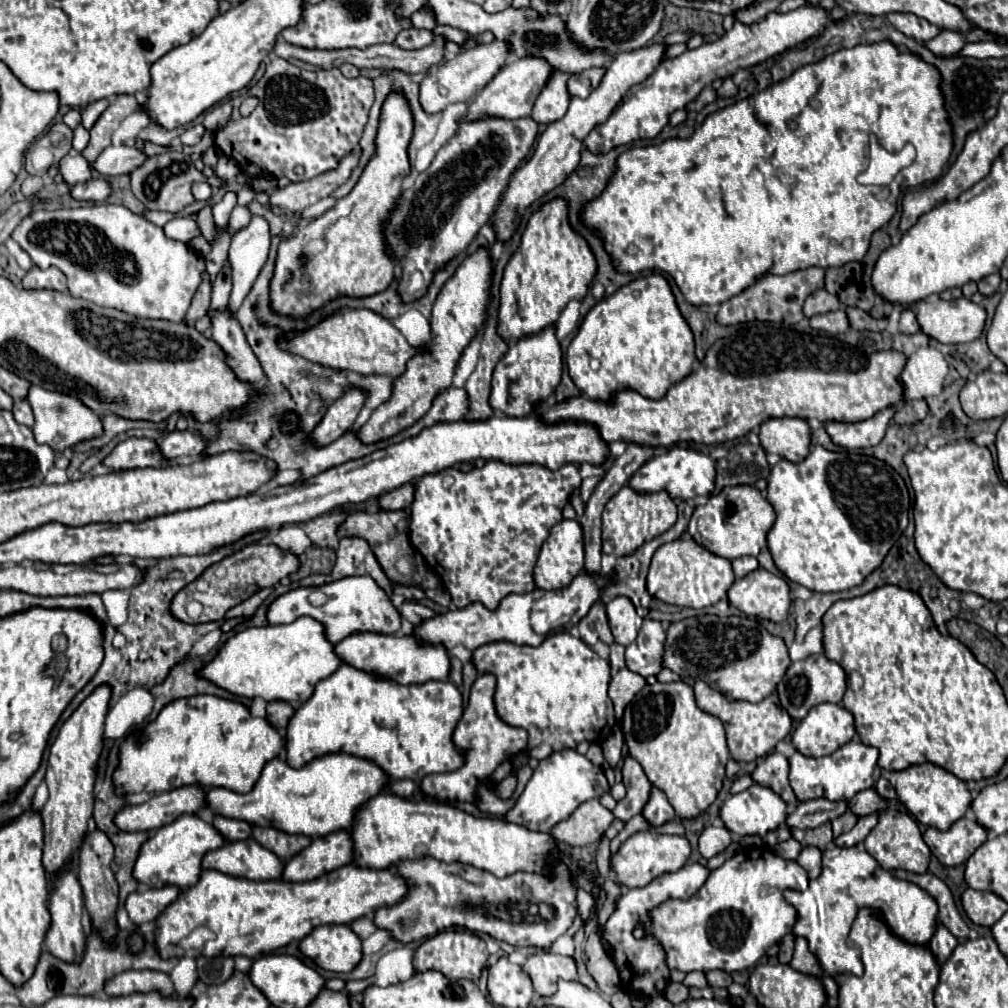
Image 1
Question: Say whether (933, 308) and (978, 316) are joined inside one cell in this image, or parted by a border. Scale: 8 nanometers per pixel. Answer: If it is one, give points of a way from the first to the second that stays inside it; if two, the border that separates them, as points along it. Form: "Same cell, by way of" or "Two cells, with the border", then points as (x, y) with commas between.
Same cell, by way of (956, 315)

